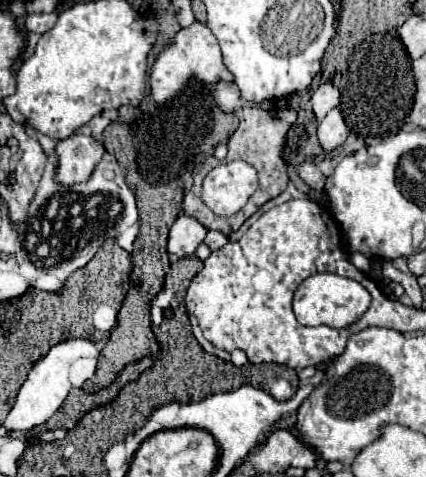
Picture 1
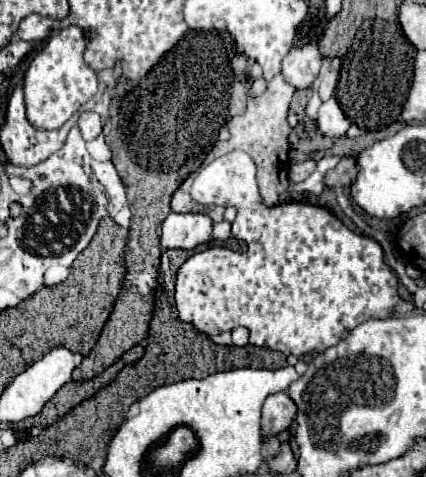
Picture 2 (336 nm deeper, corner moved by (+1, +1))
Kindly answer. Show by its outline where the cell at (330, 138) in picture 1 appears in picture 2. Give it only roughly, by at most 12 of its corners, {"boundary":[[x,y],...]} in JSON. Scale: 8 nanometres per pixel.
{"boundary":[[335,98],[319,108],[317,126],[327,138],[341,138],[349,120]]}

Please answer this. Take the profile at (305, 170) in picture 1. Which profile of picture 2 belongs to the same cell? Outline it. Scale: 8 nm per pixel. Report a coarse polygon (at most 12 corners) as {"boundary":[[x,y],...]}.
{"boundary":[[305,160],[289,168],[291,182],[303,182],[313,170],[315,160]]}

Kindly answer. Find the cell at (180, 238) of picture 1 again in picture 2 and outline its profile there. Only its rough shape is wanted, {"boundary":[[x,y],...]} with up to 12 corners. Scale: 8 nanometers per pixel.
{"boundary":[[171,212],[161,248],[193,250],[211,238],[205,214]]}

